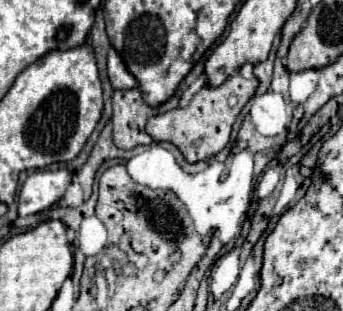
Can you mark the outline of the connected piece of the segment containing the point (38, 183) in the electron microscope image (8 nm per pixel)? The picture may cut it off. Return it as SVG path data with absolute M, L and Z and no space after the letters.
M66 169L34 171L24 181L18 195L18 215L28 217L50 209L68 189L70 173Z

